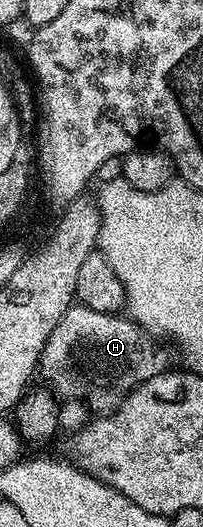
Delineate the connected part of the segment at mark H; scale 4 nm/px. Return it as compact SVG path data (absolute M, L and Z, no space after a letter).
M72 305L67 308L65 317L61 317L57 329L53 329L39 358L38 370L41 375L43 371L47 378L46 386L54 389L60 396L82 397L87 391L87 383L83 380L82 365L75 363L75 351L87 351L87 363L95 367L97 374L119 375L123 389L131 389L149 381L149 377L168 370L167 351L155 343L158 342L142 327L122 314L97 312L82 305Z

